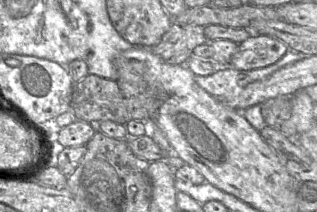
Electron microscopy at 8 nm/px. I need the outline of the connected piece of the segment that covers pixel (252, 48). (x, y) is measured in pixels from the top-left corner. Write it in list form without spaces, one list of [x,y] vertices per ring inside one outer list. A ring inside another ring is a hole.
[[[253,34],[239,44],[229,66],[238,70],[253,70],[273,65],[289,50],[282,40],[269,35]]]

